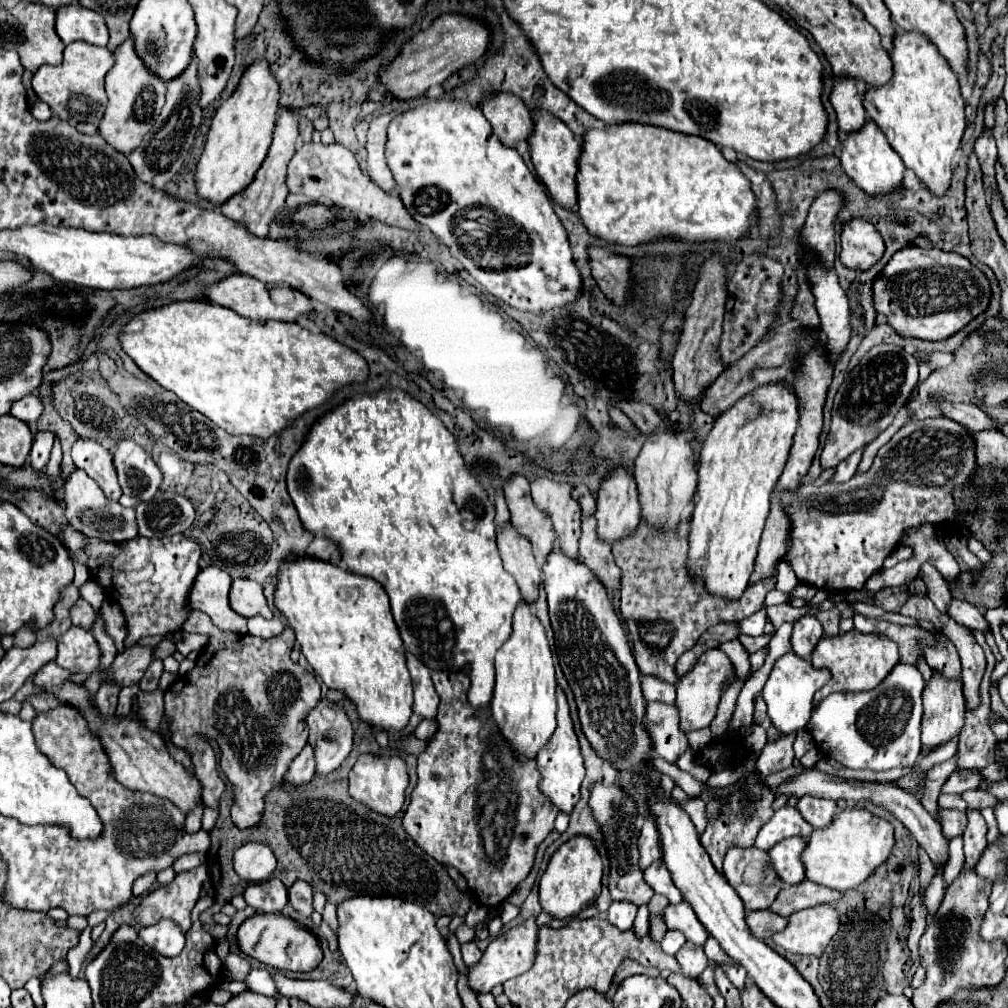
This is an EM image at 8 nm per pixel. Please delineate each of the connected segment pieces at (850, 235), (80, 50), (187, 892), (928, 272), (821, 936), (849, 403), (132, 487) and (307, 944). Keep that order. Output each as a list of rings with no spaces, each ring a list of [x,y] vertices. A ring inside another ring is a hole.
[[[851,218],[843,224],[841,232],[841,262],[847,268],[855,270],[867,270],[875,266],[885,252],[885,244],[877,228],[863,220],[863,218]]]
[[[73,42],[65,48],[65,60],[59,66],[45,64],[33,76],[33,88],[37,96],[47,102],[55,116],[67,122],[95,122],[103,118],[107,106],[107,94],[103,88],[103,78],[113,66],[113,56],[107,48],[91,46],[87,42]]]
[[[199,866],[191,872],[181,872],[171,884],[165,884],[143,898],[135,910],[135,918],[141,926],[155,924],[161,918],[175,920],[183,932],[191,928],[191,910],[201,896],[201,886],[209,878],[207,866]]]
[[[907,246],[899,250],[885,266],[881,276],[875,280],[875,308],[877,312],[885,314],[889,326],[897,330],[901,336],[919,338],[919,340],[947,340],[949,336],[957,334],[965,328],[973,318],[983,314],[991,302],[991,284],[987,276],[973,266],[965,256],[957,252],[943,252],[943,250],[925,250],[919,246]]]
[[[829,904],[815,908],[803,908],[789,916],[789,924],[783,932],[773,936],[773,942],[793,954],[821,956],[831,938],[839,932],[839,912]]]
[[[893,344],[875,346],[865,354],[867,364],[857,366],[849,380],[843,382],[835,396],[833,404],[833,420],[831,430],[821,452],[821,468],[835,468],[857,448],[875,440],[895,418],[895,414],[903,408],[905,398],[913,392],[919,378],[919,364],[913,354],[907,354],[903,348]]]
[[[129,438],[119,440],[113,450],[113,464],[123,494],[151,500],[159,490],[163,476],[153,458],[137,442]]]
[[[255,914],[247,918],[237,932],[237,940],[247,956],[257,958],[259,962],[273,966],[277,970],[311,972],[323,960],[323,948],[317,936],[297,920],[287,918],[283,914]]]

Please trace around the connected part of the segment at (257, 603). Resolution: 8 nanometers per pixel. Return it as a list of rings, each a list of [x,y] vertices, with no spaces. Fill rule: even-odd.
[[[249,578],[233,580],[229,592],[229,604],[243,618],[253,618],[253,616],[273,618],[273,612],[269,610],[267,600],[263,596],[263,586]]]

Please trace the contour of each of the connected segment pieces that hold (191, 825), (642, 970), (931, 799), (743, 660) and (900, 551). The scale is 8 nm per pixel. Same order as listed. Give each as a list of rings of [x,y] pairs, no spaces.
[[[199,800],[197,806],[187,814],[187,820],[185,820],[187,832],[197,832],[197,830],[201,830],[201,814],[203,814],[203,808],[205,808],[205,804]]]
[[[623,960],[623,964],[617,968],[615,972],[615,978],[613,982],[615,984],[621,984],[625,978],[629,976],[635,976],[635,974],[645,974],[645,976],[659,976],[659,970],[657,968],[647,968],[643,964],[639,964],[637,960]]]
[[[949,758],[947,762],[941,762],[941,764],[935,764],[929,772],[927,772],[927,778],[925,778],[925,790],[923,790],[923,796],[921,796],[921,804],[935,816],[937,812],[937,798],[939,798],[939,792],[941,792],[941,786],[943,782],[949,778],[949,774],[953,774],[957,770],[957,758]]]
[[[738,639],[722,643],[718,648],[725,652],[733,662],[737,679],[749,678],[749,654]]]
[[[899,546],[899,548],[895,548],[895,550],[893,550],[893,554],[885,560],[883,568],[891,568],[891,566],[895,566],[897,562],[907,560],[909,556],[911,556],[911,548],[907,548],[907,546]]]

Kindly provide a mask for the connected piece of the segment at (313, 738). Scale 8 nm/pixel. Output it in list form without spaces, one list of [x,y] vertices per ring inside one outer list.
[[[319,700],[319,704],[307,716],[309,742],[315,748],[317,774],[329,774],[341,766],[341,762],[351,752],[353,726],[341,710],[341,706]]]

